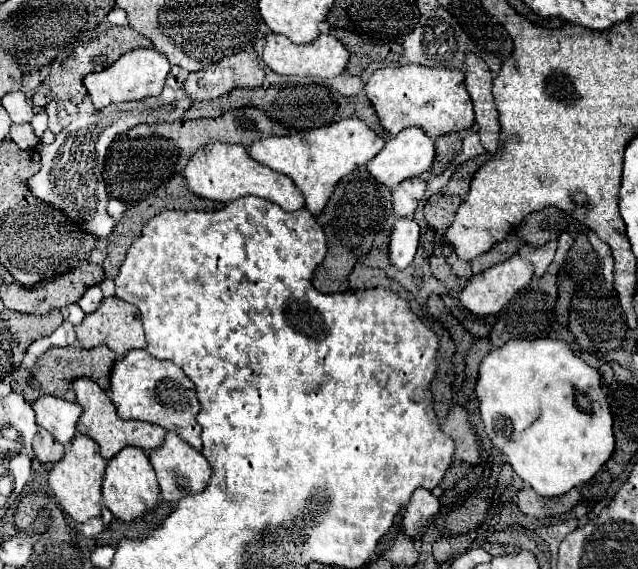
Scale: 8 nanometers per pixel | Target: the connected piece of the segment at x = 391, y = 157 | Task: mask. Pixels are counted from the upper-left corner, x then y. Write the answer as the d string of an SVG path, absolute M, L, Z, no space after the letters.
M405 128L397 136L393 136L391 140L387 140L385 148L367 164L367 170L373 178L377 178L387 188L395 188L397 184L401 184L407 178L429 172L433 158L435 158L433 140L421 128Z

